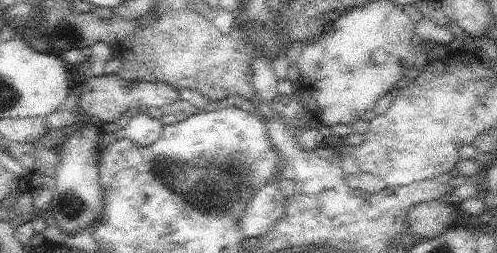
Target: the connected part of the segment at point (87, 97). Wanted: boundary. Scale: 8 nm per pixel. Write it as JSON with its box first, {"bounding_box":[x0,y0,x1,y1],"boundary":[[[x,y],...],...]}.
{"bounding_box":[77,74,179,125],"boundary":[[[103,74],[101,77],[89,78],[78,88],[81,102],[77,111],[99,125],[115,123],[122,114],[140,112],[145,108],[162,109],[167,105],[174,104],[179,97],[179,90],[165,82],[128,82],[119,78],[118,75]]]}

